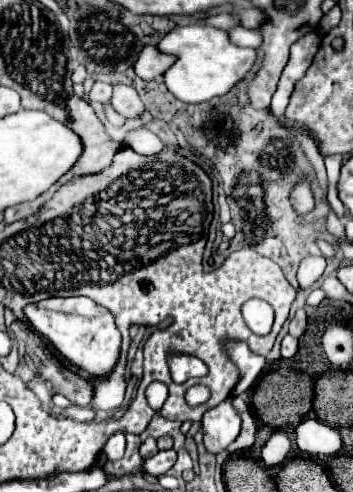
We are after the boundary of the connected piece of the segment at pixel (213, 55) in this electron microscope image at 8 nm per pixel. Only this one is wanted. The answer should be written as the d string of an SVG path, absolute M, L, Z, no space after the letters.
M202 24L174 28L172 32L168 32L168 36L164 36L164 40L160 40L158 50L176 56L172 68L164 72L164 84L178 100L186 104L198 104L214 96L226 94L240 78L244 78L244 74L252 68L256 60L256 50L238 48L230 44L224 30Z

